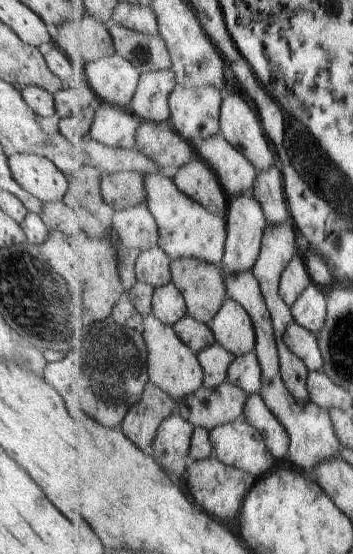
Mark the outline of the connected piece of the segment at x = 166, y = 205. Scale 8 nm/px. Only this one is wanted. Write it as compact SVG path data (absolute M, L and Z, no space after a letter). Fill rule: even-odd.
M162 173L147 176L147 187L149 205L161 226L162 248L165 248L174 259L192 257L223 264L229 239L228 220L186 194L174 178Z

